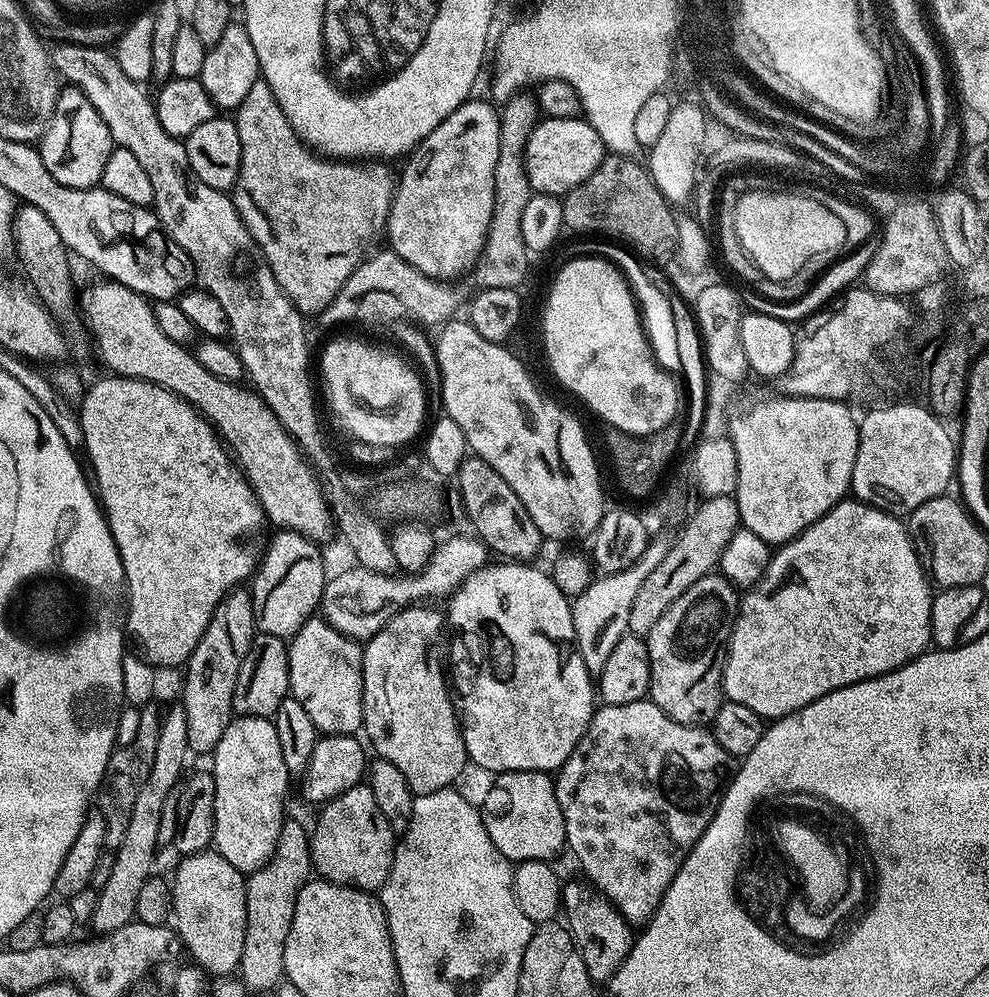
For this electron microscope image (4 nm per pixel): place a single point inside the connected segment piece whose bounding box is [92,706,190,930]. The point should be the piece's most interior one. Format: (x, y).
(135, 856)

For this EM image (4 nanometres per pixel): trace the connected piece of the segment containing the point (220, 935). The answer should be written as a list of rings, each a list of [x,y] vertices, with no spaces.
[[[215,850],[195,852],[193,856],[183,857],[179,861],[176,873],[170,876],[172,892],[171,915],[174,917],[174,931],[179,936],[181,945],[193,956],[195,963],[205,973],[216,978],[224,978],[235,973],[240,967],[242,946],[246,938],[246,876],[239,872],[226,858],[222,858]]]

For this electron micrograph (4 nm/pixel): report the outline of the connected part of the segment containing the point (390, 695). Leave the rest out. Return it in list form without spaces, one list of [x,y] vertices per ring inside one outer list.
[[[409,606],[403,608],[398,614],[394,614],[394,618],[390,618],[390,622],[386,622],[386,626],[382,626],[382,630],[378,630],[378,634],[374,634],[366,643],[363,645],[364,650],[364,726],[362,729],[363,735],[368,735],[367,743],[370,745],[372,743],[372,748],[376,751],[375,755],[379,757],[379,759],[385,760],[386,762],[394,762],[394,766],[398,766],[398,771],[403,774],[406,778],[406,786],[410,786],[410,790],[412,791],[413,797],[421,796],[422,794],[434,794],[434,790],[442,790],[443,788],[451,788],[455,782],[455,779],[459,773],[461,773],[462,766],[466,765],[469,762],[468,751],[466,750],[466,746],[464,745],[464,735],[460,732],[460,721],[456,714],[456,707],[452,705],[452,693],[450,691],[449,681],[446,679],[446,668],[440,665],[440,652],[436,649],[436,643],[440,640],[440,631],[445,631],[446,628],[446,620],[443,615],[440,616],[435,612],[432,608],[424,608],[428,606]]]

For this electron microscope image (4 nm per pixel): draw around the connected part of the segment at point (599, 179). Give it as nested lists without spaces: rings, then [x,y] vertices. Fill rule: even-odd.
[[[615,154],[605,155],[598,170],[594,170],[594,174],[586,178],[586,182],[574,186],[574,190],[563,197],[563,202],[565,229],[601,232],[604,238],[630,246],[631,251],[649,265],[668,266],[673,263],[676,256],[675,246],[679,240],[677,213],[660,193],[652,175],[639,159]]]

